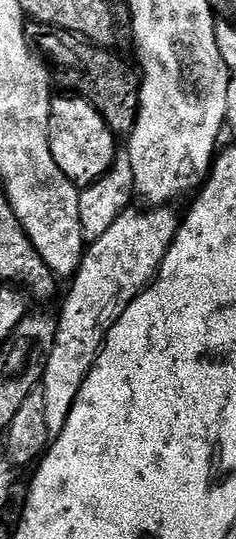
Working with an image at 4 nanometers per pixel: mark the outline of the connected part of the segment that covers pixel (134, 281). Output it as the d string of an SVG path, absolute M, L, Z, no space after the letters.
M171 206L134 210L121 212L102 237L87 244L80 269L71 280L72 288L64 299L64 308L58 311L58 333L54 349L44 364L42 380L49 436L62 433L78 389L82 389L96 356L104 348L108 331L159 275L162 261L176 240L178 215L176 219Z

